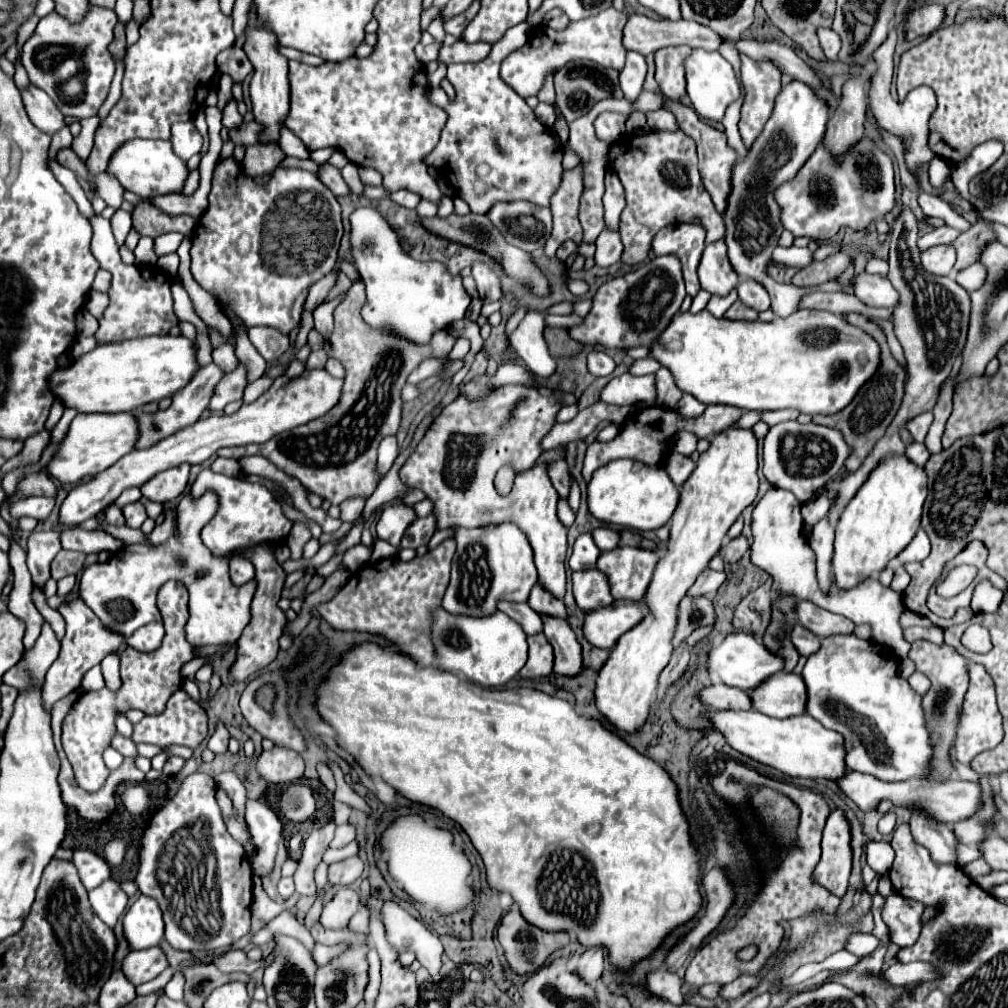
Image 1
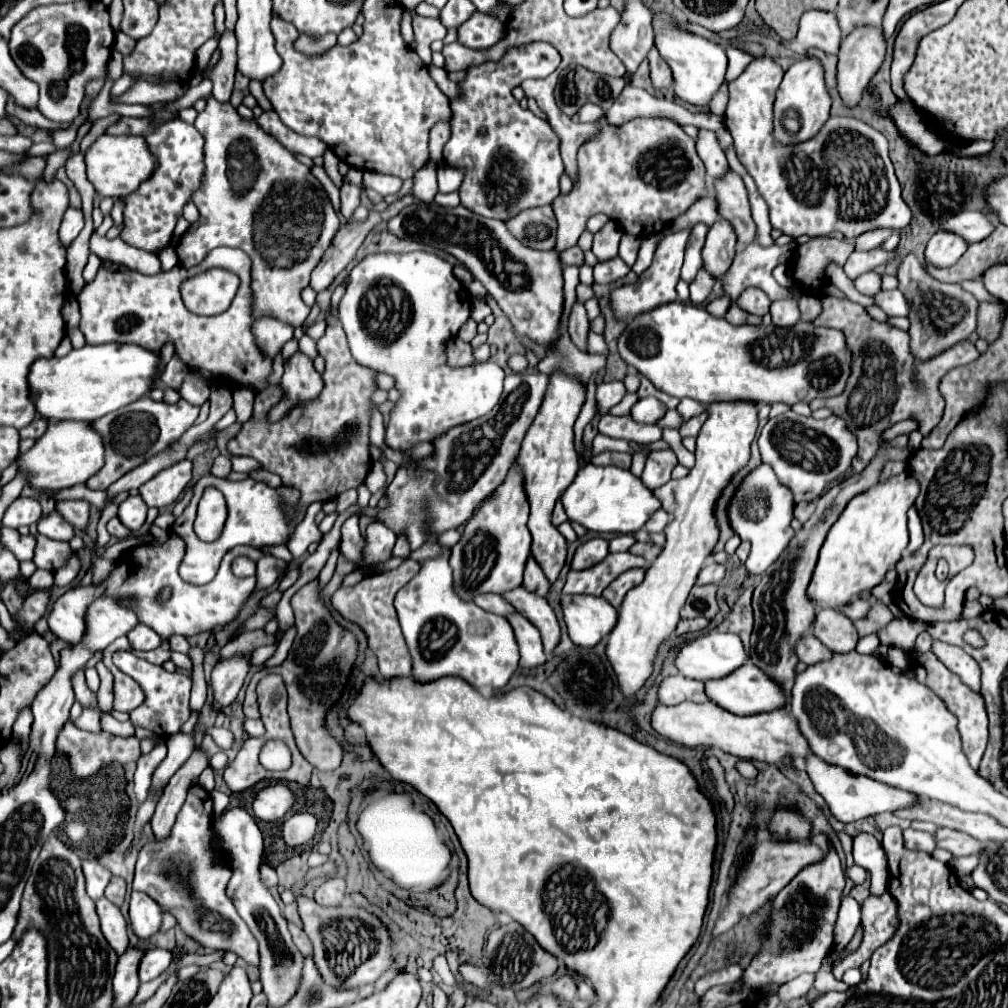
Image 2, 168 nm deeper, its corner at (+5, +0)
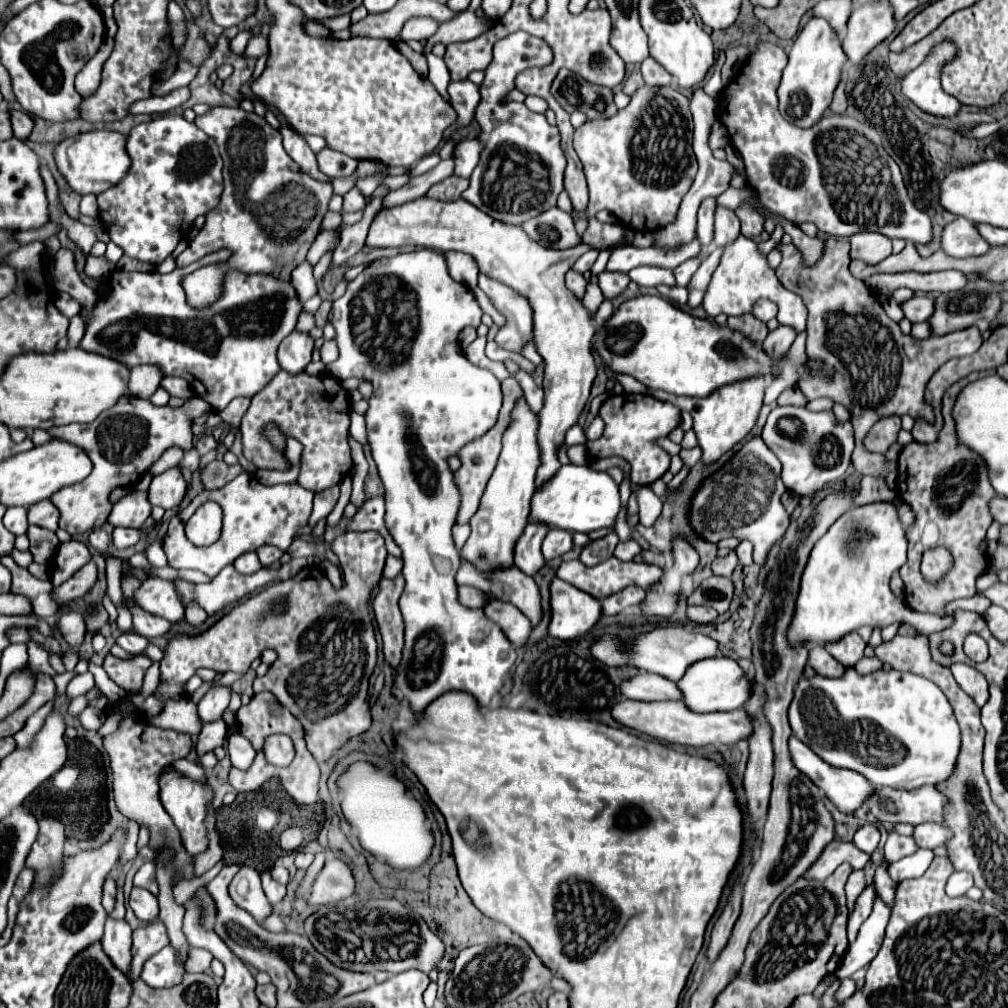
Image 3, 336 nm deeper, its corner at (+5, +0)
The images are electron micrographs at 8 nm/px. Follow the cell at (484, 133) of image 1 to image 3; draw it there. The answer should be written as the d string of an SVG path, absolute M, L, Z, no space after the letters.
M514 32L494 44L494 60L486 68L484 82L480 84L482 98L476 106L474 120L480 124L478 140L484 144L484 150L480 152L480 162L462 198L488 216L512 226L520 226L540 212L554 208L564 188L562 176L566 158L560 148L558 128L550 126L544 114L536 114L508 98L520 72L536 66L544 68L552 64L552 60L554 54L544 40L526 32Z

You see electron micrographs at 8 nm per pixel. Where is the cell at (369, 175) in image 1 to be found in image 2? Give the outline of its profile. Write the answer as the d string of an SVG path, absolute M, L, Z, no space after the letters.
M344 184L342 190L340 190L340 196L342 196L342 204L340 204L340 214L344 218L352 218L354 210L360 206L360 188L358 186L352 186L352 184Z

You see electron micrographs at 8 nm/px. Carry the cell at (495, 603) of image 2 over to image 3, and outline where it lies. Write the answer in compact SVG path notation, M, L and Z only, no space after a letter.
M458 586L458 598L468 608L484 608L486 602L490 600L482 590L474 586Z

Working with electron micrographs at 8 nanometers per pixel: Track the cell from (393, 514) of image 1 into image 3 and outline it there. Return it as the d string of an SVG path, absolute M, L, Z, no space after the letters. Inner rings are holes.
M346 532L332 542L332 548L338 554L340 564L344 568L344 580L346 580L344 586L333 587L322 569L307 566L286 582L270 584L262 592L246 598L198 638L188 638L188 636L174 638L166 648L166 656L160 662L160 680L158 688L154 690L154 698L160 704L168 700L184 700L186 698L184 686L194 676L196 668L244 672L246 666L252 664L256 654L260 654L264 648L274 648L278 652L278 660L272 664L266 676L256 678L252 686L254 694L262 690L274 692L274 696L282 702L282 706L286 706L300 720L306 732L304 734L306 746L310 754L316 758L316 762L326 762L352 736L366 732L370 728L368 678L374 670L378 654L378 644L372 626L372 612L368 608L368 602L372 588L382 578L384 560L388 552L384 546L384 538L378 532ZM276 604L284 604L286 608L278 612L274 608Z

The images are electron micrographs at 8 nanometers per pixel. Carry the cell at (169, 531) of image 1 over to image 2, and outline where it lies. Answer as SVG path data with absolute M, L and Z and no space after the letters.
M56 510L46 514L38 522L38 532L52 538L52 540L64 540L64 542L68 542L74 536L74 528Z

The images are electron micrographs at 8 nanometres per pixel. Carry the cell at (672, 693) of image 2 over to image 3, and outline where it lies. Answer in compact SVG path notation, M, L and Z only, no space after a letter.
M638 674L622 684L622 694L630 700L682 700L682 690L676 682L658 674Z

